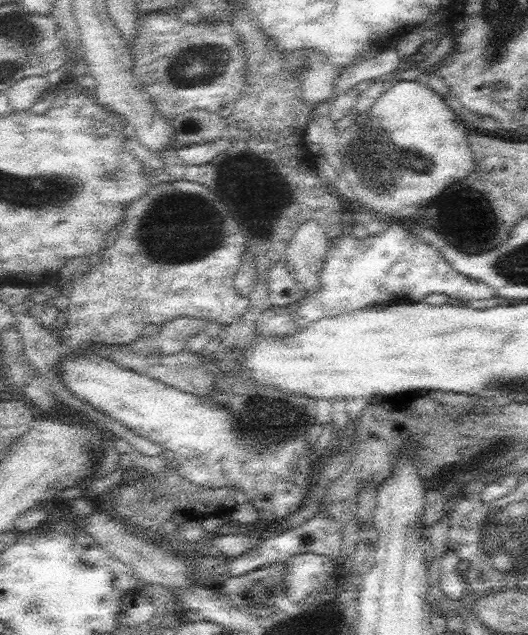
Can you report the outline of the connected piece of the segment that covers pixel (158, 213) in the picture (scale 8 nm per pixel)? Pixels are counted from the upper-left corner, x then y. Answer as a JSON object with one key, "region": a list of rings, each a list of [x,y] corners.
{"region":[[[181,178],[171,180],[171,182],[153,182],[153,186],[147,190],[145,196],[141,196],[139,200],[135,200],[133,204],[129,204],[125,208],[125,222],[121,228],[119,238],[105,250],[101,252],[101,262],[97,266],[91,266],[89,274],[81,276],[75,274],[69,282],[69,308],[67,308],[67,322],[65,326],[59,330],[59,346],[61,346],[61,354],[63,356],[81,356],[81,354],[89,354],[89,352],[99,352],[101,346],[105,344],[117,344],[117,346],[129,346],[133,344],[137,338],[141,338],[141,334],[145,332],[145,328],[149,324],[155,326],[163,326],[169,320],[177,320],[177,318],[197,318],[201,322],[201,326],[205,322],[217,322],[223,326],[229,326],[233,322],[237,322],[249,308],[249,298],[241,296],[239,290],[235,288],[235,274],[239,270],[239,264],[243,260],[247,252],[247,242],[241,234],[241,230],[237,228],[237,220],[231,216],[231,212],[225,208],[225,202],[219,200],[219,196],[215,196],[213,192],[209,192],[209,188],[201,186],[201,184],[193,184],[193,182],[185,182]]]}

